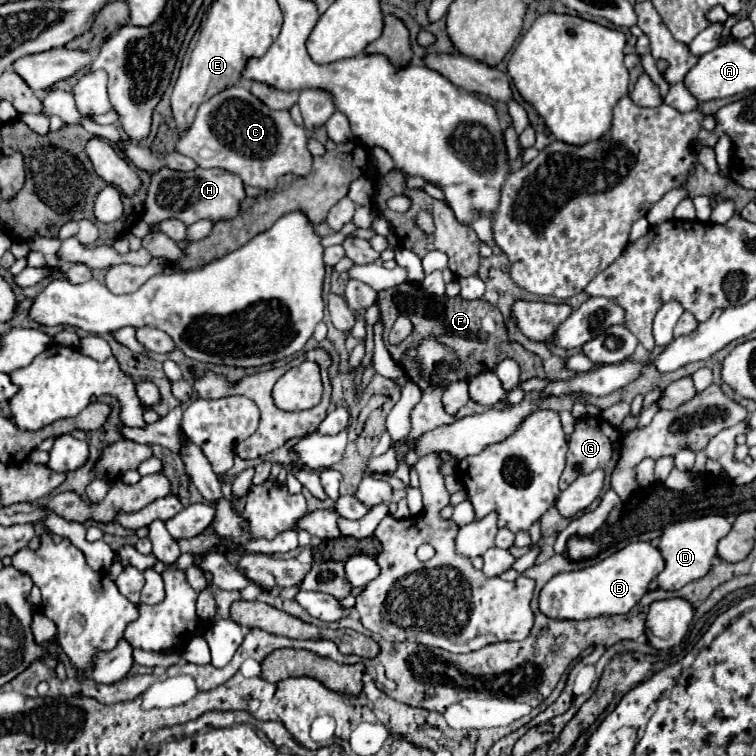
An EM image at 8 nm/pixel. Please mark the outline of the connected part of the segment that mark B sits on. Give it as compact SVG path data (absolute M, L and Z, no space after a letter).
M630 543L614 555L580 571L554 575L540 591L538 609L550 619L582 621L600 615L622 615L628 613L648 591L648 583L664 569L660 551L652 543Z

